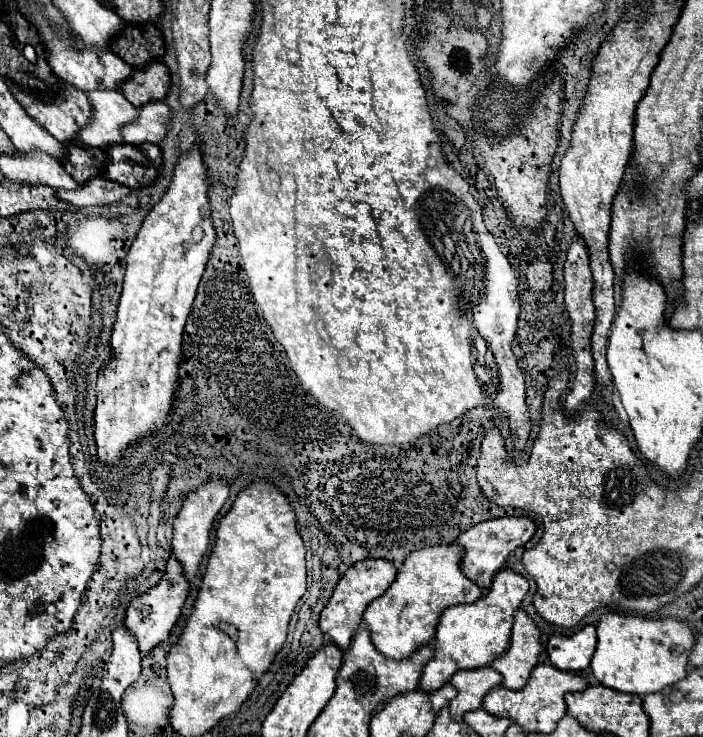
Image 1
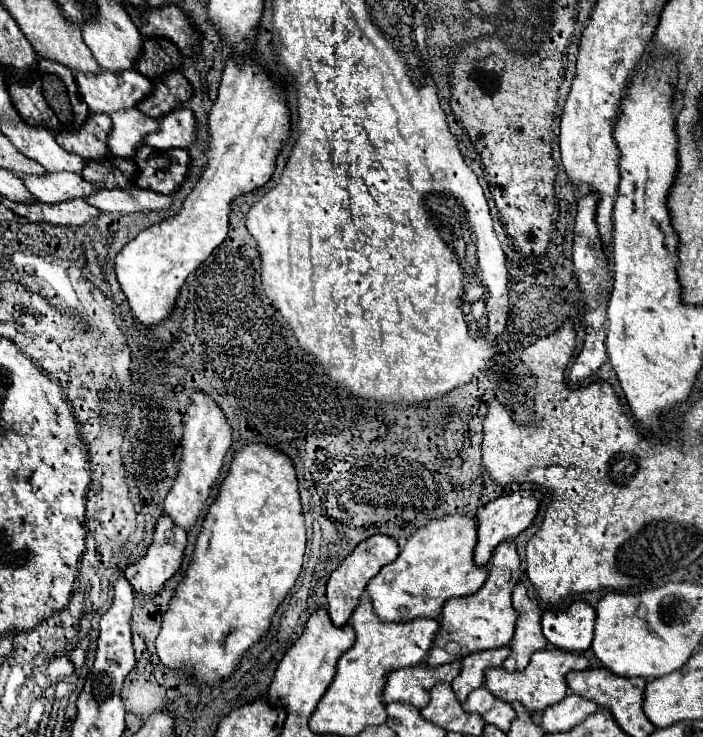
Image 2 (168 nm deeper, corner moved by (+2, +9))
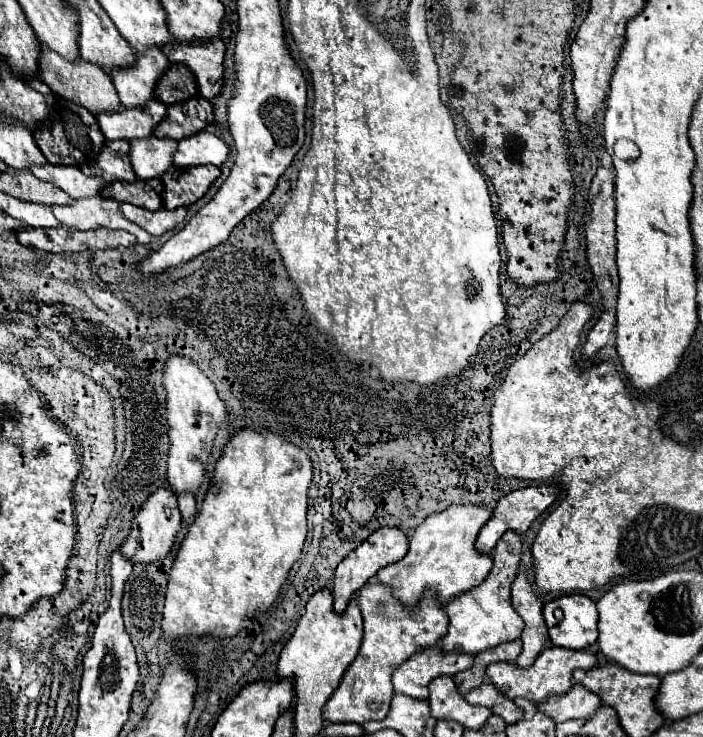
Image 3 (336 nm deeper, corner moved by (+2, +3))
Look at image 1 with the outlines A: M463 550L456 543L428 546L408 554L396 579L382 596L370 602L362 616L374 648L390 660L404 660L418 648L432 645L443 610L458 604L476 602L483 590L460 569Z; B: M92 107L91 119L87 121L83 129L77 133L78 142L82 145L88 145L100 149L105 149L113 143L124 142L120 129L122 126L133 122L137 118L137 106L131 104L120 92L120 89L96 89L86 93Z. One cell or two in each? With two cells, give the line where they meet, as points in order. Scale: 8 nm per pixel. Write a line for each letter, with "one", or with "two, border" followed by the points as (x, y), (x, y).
A: one
B: one

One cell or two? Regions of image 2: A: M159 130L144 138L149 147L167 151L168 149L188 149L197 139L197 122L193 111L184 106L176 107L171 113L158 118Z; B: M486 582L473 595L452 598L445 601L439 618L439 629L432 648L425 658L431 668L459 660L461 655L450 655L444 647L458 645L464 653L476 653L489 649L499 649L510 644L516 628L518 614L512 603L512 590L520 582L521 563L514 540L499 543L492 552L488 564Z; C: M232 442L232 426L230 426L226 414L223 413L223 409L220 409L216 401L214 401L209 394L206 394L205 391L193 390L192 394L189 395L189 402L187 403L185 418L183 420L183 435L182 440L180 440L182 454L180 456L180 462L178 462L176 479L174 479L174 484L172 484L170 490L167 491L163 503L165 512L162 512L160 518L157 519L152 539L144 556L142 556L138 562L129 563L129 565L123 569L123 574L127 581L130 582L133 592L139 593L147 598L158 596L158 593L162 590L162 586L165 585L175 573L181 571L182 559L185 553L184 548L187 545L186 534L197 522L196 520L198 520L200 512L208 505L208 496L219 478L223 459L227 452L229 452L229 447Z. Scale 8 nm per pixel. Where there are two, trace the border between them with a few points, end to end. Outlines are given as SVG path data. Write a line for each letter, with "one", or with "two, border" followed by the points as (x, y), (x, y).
A: one
B: one
C: two, border (164, 512), (176, 524), (187, 531)

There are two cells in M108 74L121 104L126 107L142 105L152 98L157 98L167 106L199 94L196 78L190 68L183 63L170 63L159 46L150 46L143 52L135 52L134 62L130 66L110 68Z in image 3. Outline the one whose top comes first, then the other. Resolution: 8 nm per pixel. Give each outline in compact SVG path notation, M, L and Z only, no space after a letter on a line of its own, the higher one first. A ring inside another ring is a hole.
M150 46L143 52L135 52L130 66L110 68L108 74L121 104L135 107L155 98L155 84L169 63L159 46Z
M169 63L154 88L155 98L166 106L190 99L199 94L196 78L190 68L183 63Z

